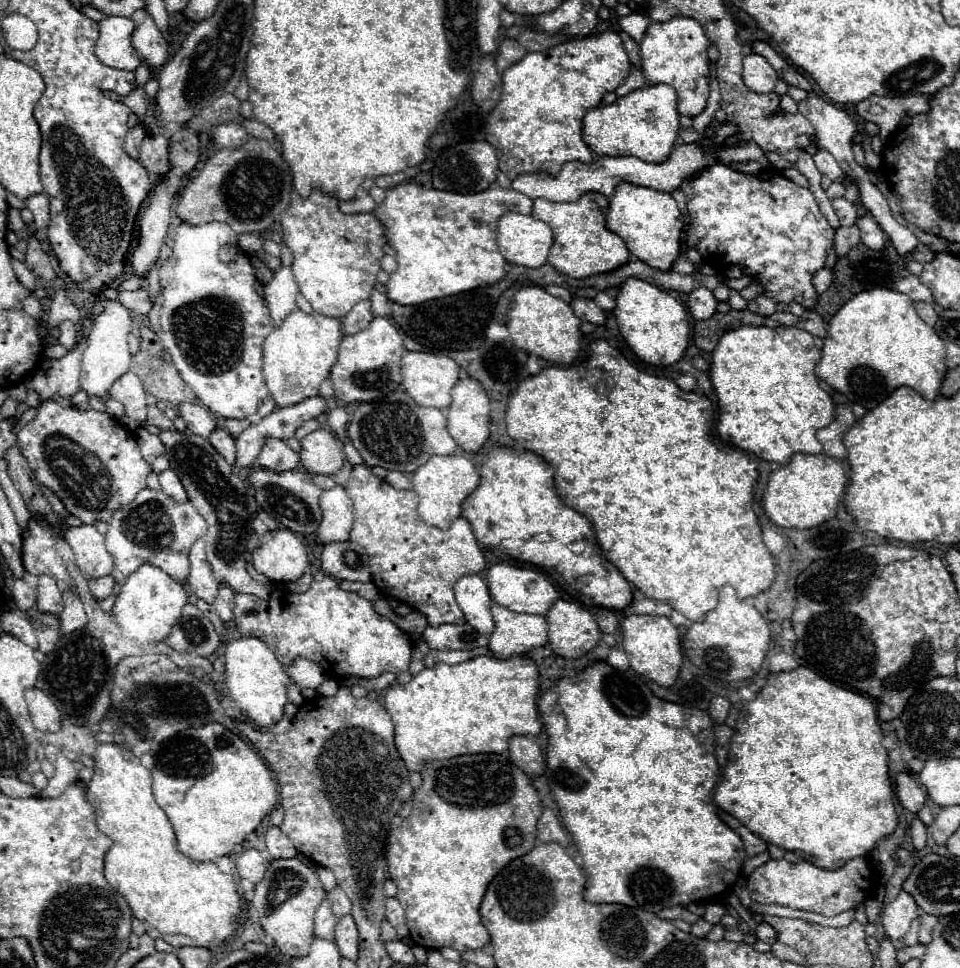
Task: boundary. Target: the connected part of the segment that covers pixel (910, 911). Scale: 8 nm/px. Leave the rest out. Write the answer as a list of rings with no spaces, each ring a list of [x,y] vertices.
[[[900,892],[896,900],[884,906],[880,920],[886,930],[886,936],[890,940],[900,940],[908,932],[912,920],[918,916],[920,916],[920,908],[914,902],[914,898],[908,892]]]

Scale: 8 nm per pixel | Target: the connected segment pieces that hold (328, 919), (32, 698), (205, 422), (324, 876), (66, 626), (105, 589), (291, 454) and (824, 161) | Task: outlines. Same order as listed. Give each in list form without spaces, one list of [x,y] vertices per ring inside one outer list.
[[[324,900],[314,916],[314,934],[322,936],[326,940],[334,940],[334,926],[338,924],[338,918],[332,914],[330,902]]]
[[[40,688],[26,690],[26,704],[30,710],[32,722],[40,732],[58,732],[60,730],[60,722],[62,722],[60,710]]]
[[[180,404],[178,410],[186,422],[188,432],[208,438],[216,430],[216,418],[202,404]]]
[[[320,866],[320,868],[318,868],[318,876],[320,876],[320,882],[322,882],[322,886],[324,886],[326,892],[330,892],[330,890],[334,890],[334,888],[338,886],[338,884],[336,884],[336,878],[334,878],[334,874],[332,874],[330,868]]]
[[[64,592],[64,610],[60,612],[58,618],[60,618],[60,628],[66,634],[80,630],[88,622],[82,600],[74,592]]]
[[[102,576],[96,580],[90,580],[90,592],[94,594],[96,600],[104,600],[112,594],[114,590],[114,578],[112,576]]]
[[[266,440],[256,464],[280,474],[286,470],[294,470],[300,464],[300,456],[292,448],[288,448],[284,440]]]
[[[818,150],[816,154],[814,154],[814,164],[816,164],[816,168],[824,174],[824,176],[828,176],[832,182],[844,182],[844,178],[846,178],[846,174],[844,174],[844,170],[838,166],[838,162],[834,160],[834,156],[830,156],[826,150]]]

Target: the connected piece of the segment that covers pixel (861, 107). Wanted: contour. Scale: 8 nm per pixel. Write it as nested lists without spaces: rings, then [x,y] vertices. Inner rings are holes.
[[[910,94],[910,96],[896,96],[896,98],[884,98],[884,96],[870,96],[856,104],[856,112],[870,122],[876,122],[880,126],[880,140],[886,142],[898,122],[904,116],[914,116],[922,112],[930,112],[930,94]]]

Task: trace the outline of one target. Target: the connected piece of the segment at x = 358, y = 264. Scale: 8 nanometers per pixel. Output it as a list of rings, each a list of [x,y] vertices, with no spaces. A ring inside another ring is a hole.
[[[314,190],[308,198],[294,198],[276,219],[277,223],[282,230],[282,242],[294,254],[292,272],[300,292],[318,314],[344,318],[354,304],[370,298],[384,244],[388,242],[386,226],[372,212],[344,214],[334,196]]]

